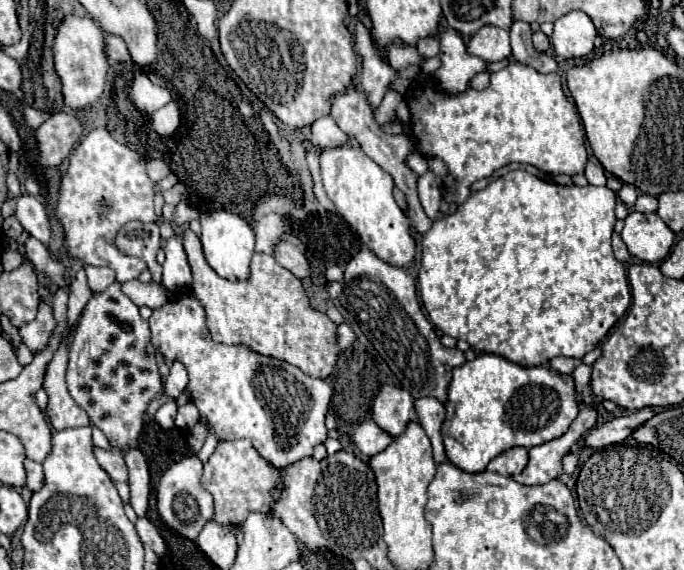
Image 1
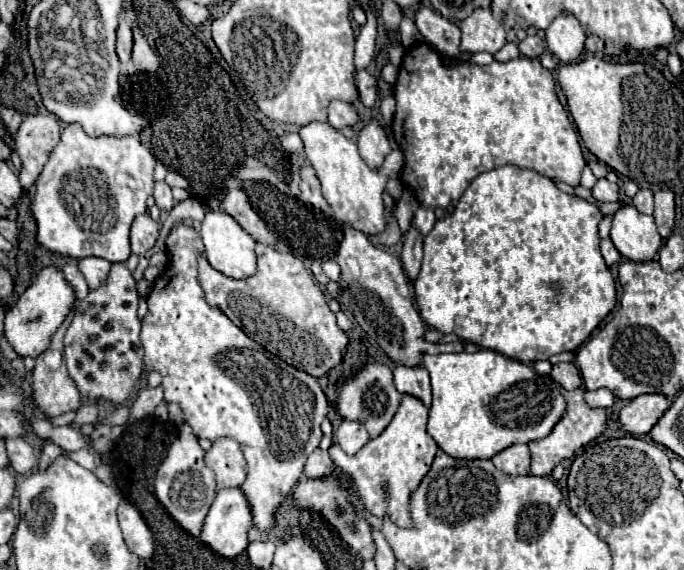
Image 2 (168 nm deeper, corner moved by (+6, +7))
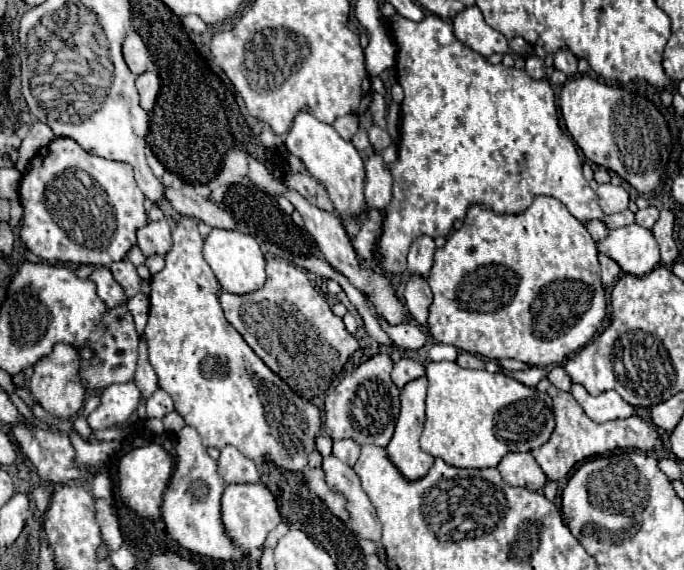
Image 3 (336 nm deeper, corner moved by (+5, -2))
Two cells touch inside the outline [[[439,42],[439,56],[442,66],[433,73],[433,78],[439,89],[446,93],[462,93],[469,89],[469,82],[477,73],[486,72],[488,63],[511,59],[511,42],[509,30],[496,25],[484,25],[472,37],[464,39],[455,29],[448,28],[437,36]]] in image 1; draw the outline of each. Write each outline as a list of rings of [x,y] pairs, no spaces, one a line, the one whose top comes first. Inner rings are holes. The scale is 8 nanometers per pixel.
[[[484,25],[472,37],[466,39],[466,52],[484,59],[487,63],[511,59],[509,30],[496,25]]]
[[[448,28],[437,36],[442,66],[433,73],[439,89],[446,93],[462,93],[477,73],[486,72],[488,63],[480,57],[468,55],[466,39],[455,29]]]

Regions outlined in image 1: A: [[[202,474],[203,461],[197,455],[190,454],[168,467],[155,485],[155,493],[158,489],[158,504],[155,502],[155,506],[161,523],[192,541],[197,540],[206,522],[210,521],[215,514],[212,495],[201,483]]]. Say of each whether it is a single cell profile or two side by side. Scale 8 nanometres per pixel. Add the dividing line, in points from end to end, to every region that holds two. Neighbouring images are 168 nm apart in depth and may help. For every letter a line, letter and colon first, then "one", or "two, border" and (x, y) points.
A: one

